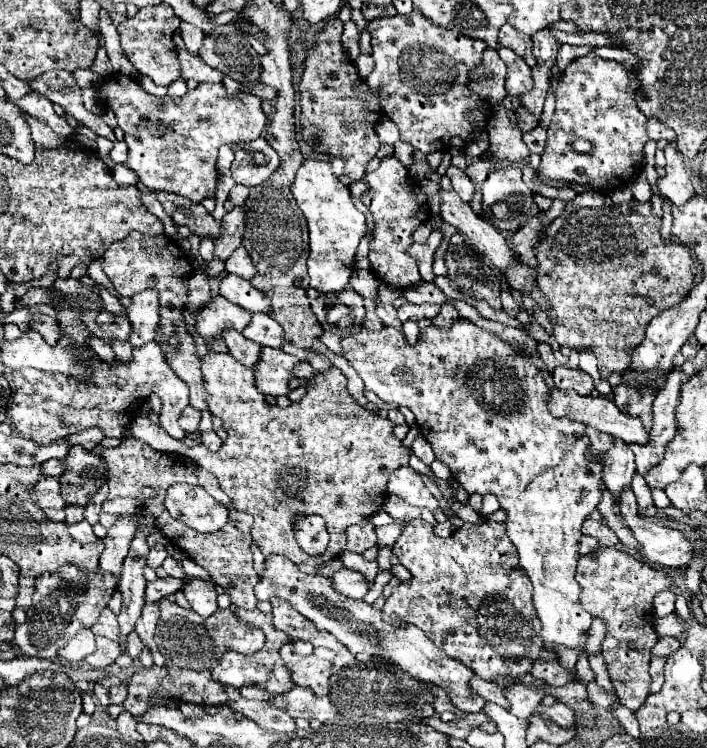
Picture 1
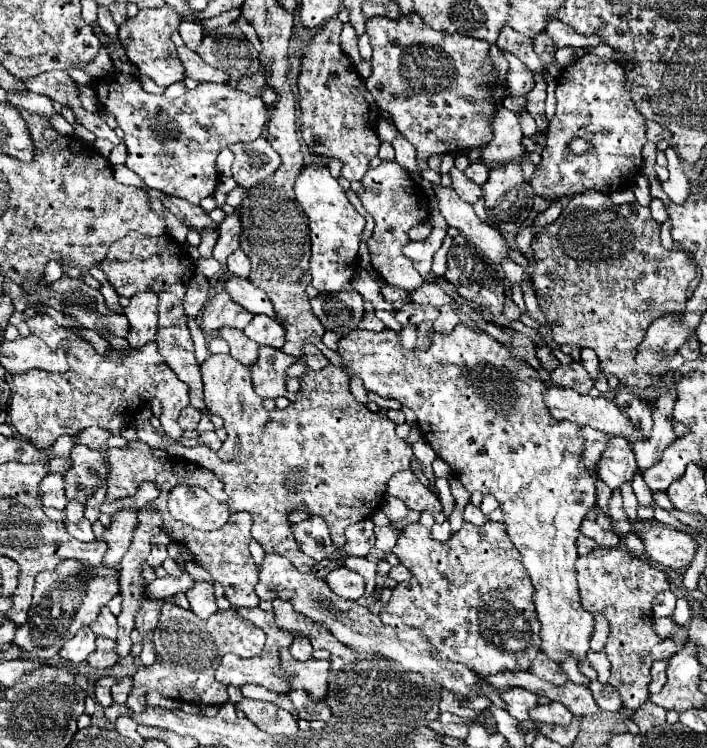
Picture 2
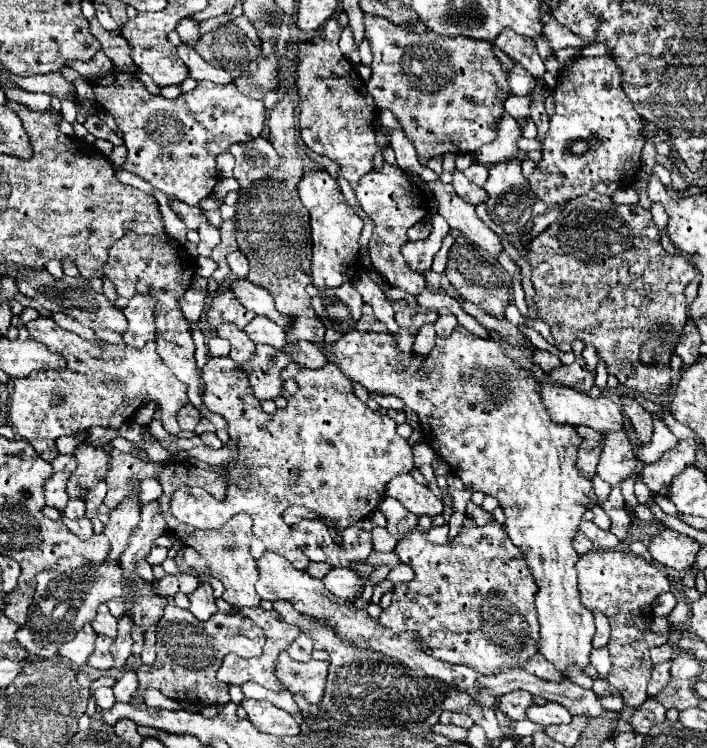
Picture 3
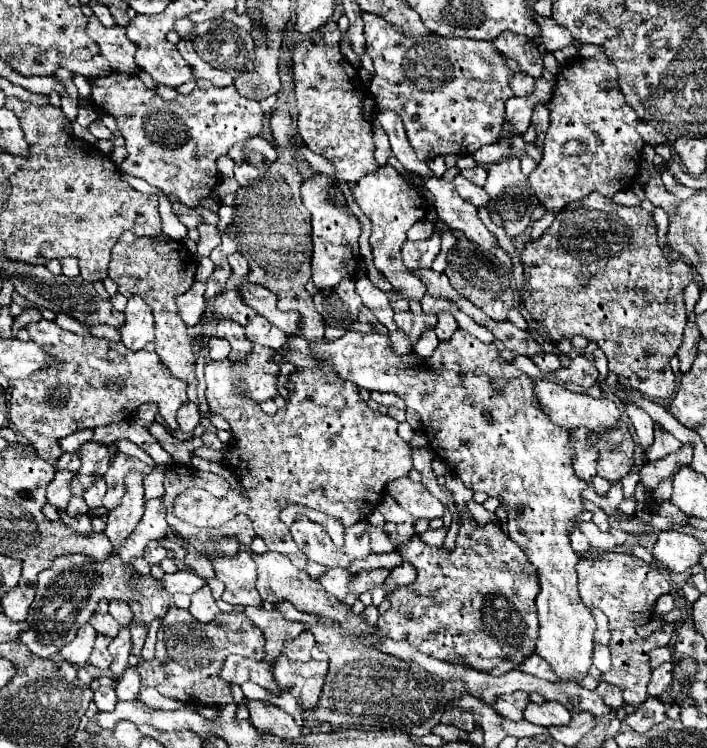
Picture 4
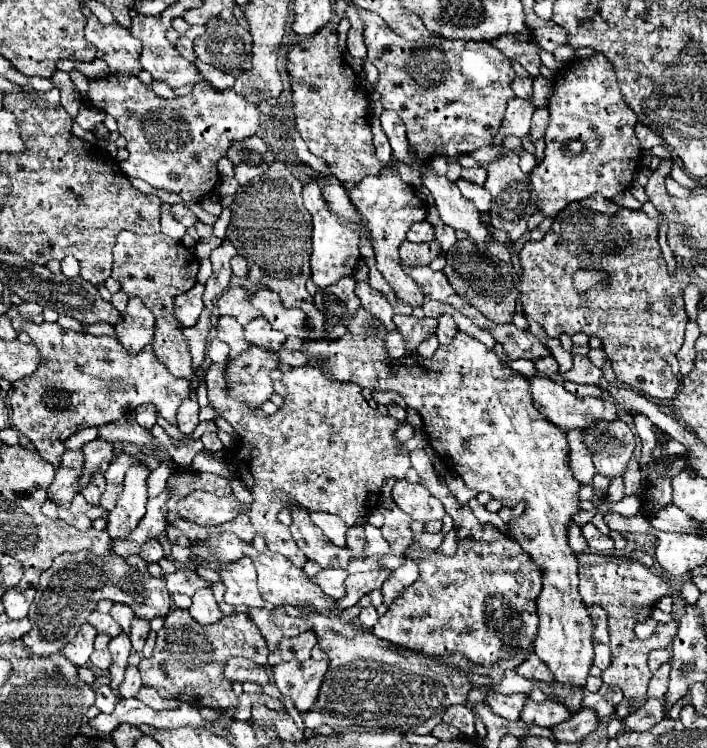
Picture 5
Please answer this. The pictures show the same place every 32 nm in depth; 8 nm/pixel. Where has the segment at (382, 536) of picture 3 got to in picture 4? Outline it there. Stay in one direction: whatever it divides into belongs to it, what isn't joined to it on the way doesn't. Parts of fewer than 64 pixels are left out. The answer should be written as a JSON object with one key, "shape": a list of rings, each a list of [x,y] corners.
{"shape":[[[368,526],[366,532],[368,532],[368,536],[370,536],[370,552],[372,552],[372,554],[388,554],[388,552],[392,552],[392,542],[390,542],[390,538],[384,534],[382,528]]]}

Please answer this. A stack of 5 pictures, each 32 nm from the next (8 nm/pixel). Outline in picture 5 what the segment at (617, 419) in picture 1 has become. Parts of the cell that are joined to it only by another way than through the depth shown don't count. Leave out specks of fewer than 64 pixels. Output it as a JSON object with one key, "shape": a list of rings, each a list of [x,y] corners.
{"shape":[[[532,376],[530,380],[530,392],[532,392],[532,402],[536,404],[536,410],[542,412],[552,424],[556,424],[558,428],[562,428],[564,432],[568,430],[576,430],[576,428],[590,428],[596,426],[596,420],[608,420],[612,422],[618,412],[616,406],[608,400],[602,398],[576,398],[570,392],[566,392],[562,388],[562,384],[556,384],[550,378],[542,378],[542,376]]]}

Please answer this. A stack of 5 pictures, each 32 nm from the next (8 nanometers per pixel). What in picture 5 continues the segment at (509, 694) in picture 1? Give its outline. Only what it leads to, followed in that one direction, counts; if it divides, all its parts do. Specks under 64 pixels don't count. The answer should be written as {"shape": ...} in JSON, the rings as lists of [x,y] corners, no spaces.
{"shape":[[[490,692],[490,696],[486,698],[486,704],[490,706],[490,710],[504,718],[504,720],[518,720],[520,718],[520,710],[524,706],[526,694],[498,694],[498,692]]]}

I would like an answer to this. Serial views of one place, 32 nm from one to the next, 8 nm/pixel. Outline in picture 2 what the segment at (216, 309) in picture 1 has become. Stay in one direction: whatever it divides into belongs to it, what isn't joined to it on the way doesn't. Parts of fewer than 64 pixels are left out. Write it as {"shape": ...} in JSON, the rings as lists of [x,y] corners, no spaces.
{"shape":[[[220,292],[214,298],[210,298],[210,302],[204,308],[202,332],[216,334],[224,324],[244,330],[244,326],[252,320],[252,316],[254,316],[252,312],[240,308],[240,304],[236,304],[226,292]]]}

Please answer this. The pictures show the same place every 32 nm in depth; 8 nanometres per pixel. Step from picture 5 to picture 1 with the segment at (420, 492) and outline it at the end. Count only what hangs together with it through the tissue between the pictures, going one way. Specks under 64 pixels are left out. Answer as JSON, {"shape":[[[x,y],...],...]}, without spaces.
{"shape":[[[402,466],[390,476],[388,494],[396,494],[402,500],[406,500],[410,506],[416,506],[416,508],[428,508],[430,512],[440,509],[438,500],[422,484],[420,474],[414,472],[410,466]]]}

